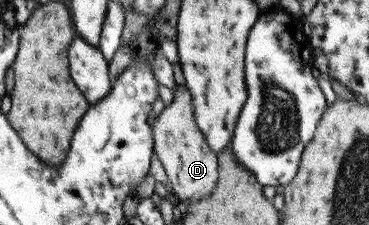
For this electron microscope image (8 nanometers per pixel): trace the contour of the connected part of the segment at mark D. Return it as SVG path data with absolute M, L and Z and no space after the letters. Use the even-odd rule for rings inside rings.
M187 85L175 86L173 100L162 111L152 125L154 153L162 162L171 188L184 206L192 200L209 196L218 181L218 156L209 148L203 132L195 122L194 104Z

